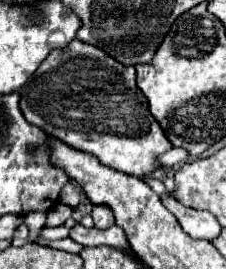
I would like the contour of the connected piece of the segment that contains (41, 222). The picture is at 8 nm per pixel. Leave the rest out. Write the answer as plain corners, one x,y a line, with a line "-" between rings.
32,212
24,216
24,223
29,227
29,236
27,243
31,243
35,238
39,236
42,228
46,224
46,213
44,212

